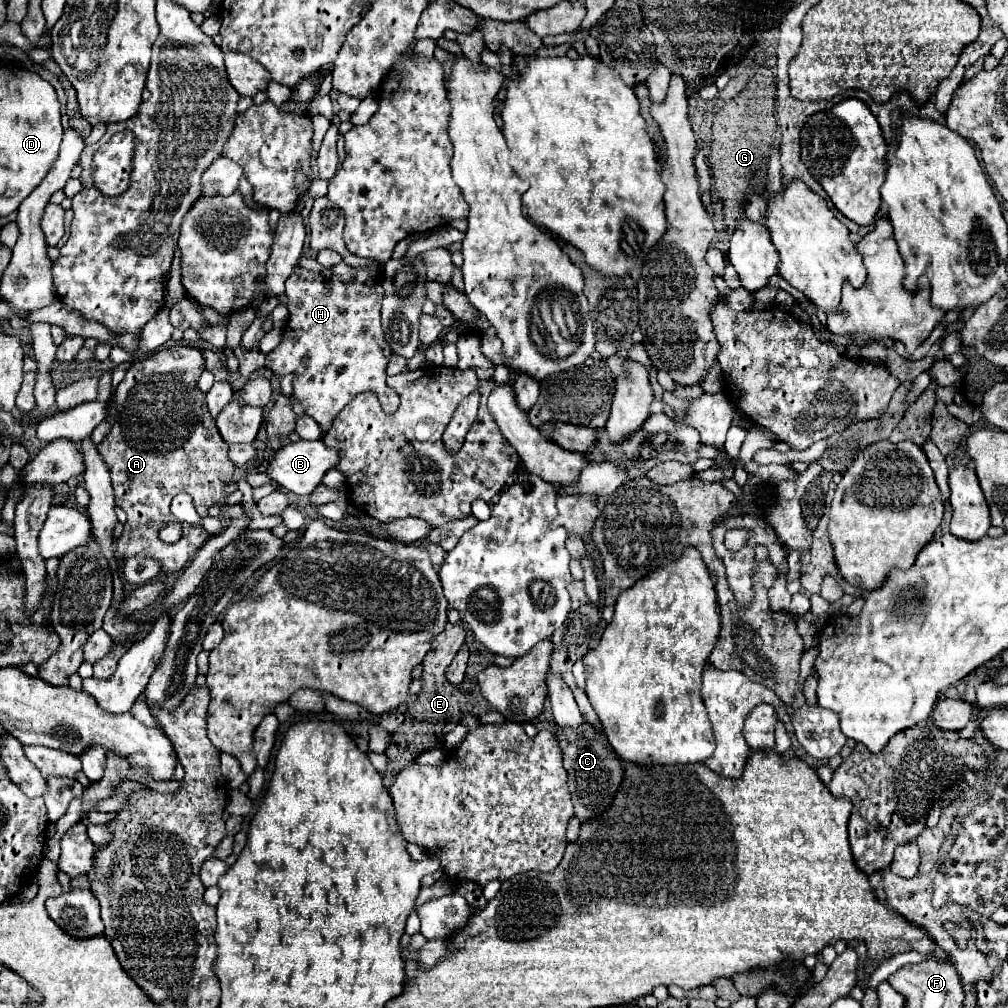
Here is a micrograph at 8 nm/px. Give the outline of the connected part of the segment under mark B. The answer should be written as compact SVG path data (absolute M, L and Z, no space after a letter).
M314 440L314 442L290 442L286 446L282 446L280 450L276 450L270 458L270 464L266 468L266 474L276 480L282 488L286 488L288 492L300 494L300 496L308 496L310 492L314 492L314 488L320 484L322 476L326 470L334 468L338 462L338 452L334 452L332 448L326 448L322 444L322 440Z

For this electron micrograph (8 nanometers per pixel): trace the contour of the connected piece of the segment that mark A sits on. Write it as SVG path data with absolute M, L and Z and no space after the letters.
M180 344L132 362L112 394L116 406L112 428L96 446L110 470L116 506L128 516L122 536L116 540L116 552L122 560L132 554L150 556L160 562L164 574L182 572L210 538L200 524L182 522L182 538L178 542L166 544L160 540L160 528L176 522L170 512L172 498L188 492L194 498L196 512L208 516L212 506L222 504L230 496L226 486L236 472L228 458L228 444L222 440L210 412L206 416L206 400L196 386L202 370L202 352Z

